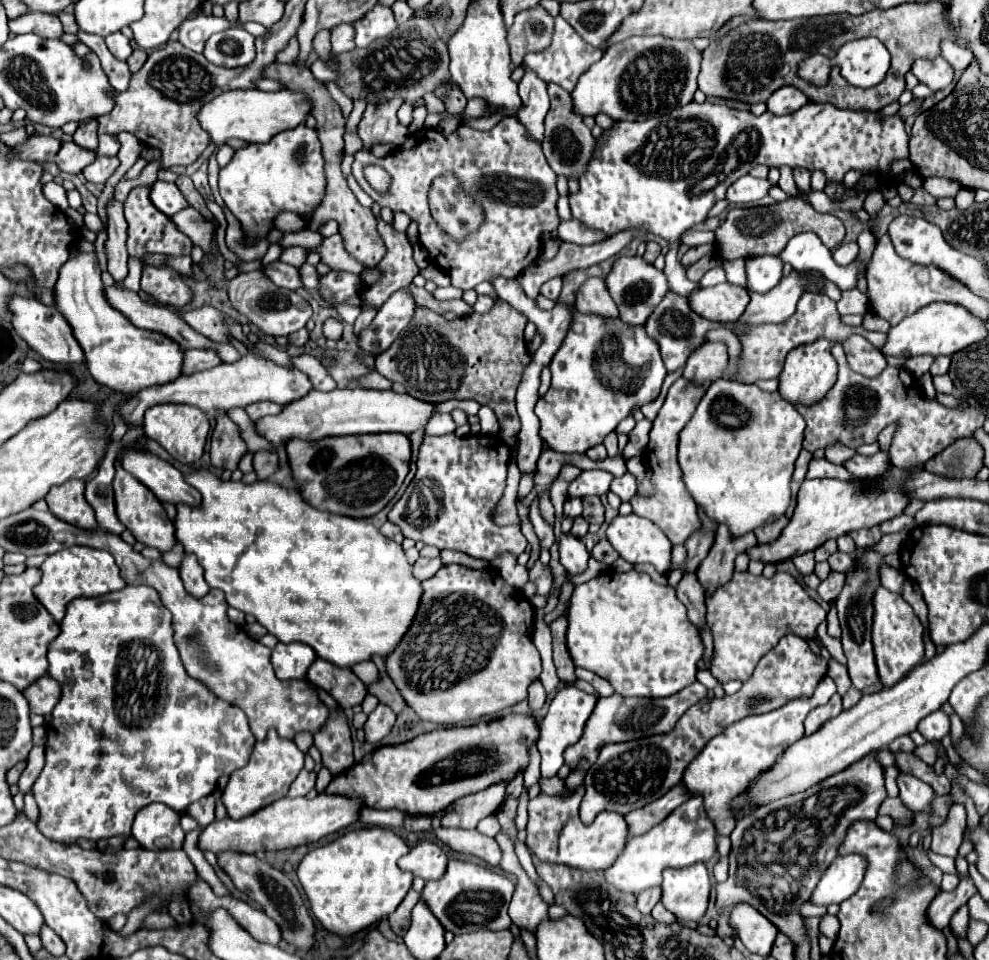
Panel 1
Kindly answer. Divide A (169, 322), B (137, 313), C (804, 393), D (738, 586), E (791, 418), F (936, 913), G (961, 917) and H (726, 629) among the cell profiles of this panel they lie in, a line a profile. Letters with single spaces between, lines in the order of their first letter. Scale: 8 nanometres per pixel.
A B
C
D H
E
F
G

